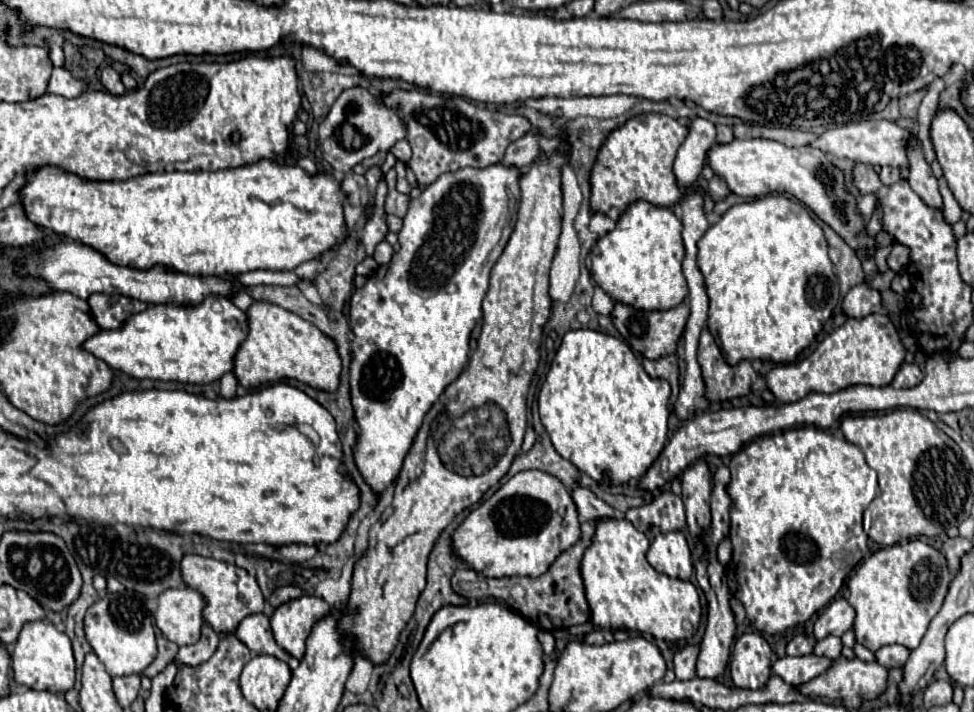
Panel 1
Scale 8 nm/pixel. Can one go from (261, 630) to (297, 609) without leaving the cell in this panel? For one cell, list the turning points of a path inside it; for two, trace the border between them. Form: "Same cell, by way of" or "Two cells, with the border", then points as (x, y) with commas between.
Two cells, with the border (270, 617), (271, 629), (279, 647), (287, 651), (293, 658), (293, 661)

